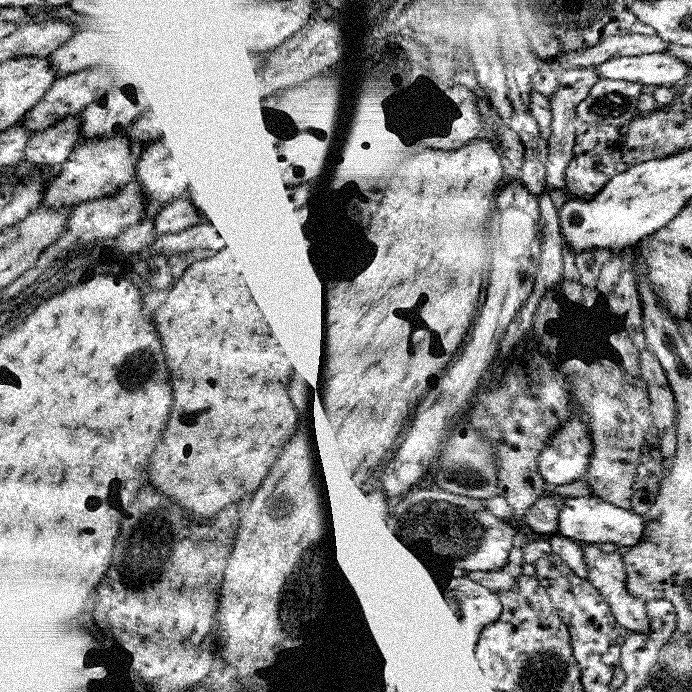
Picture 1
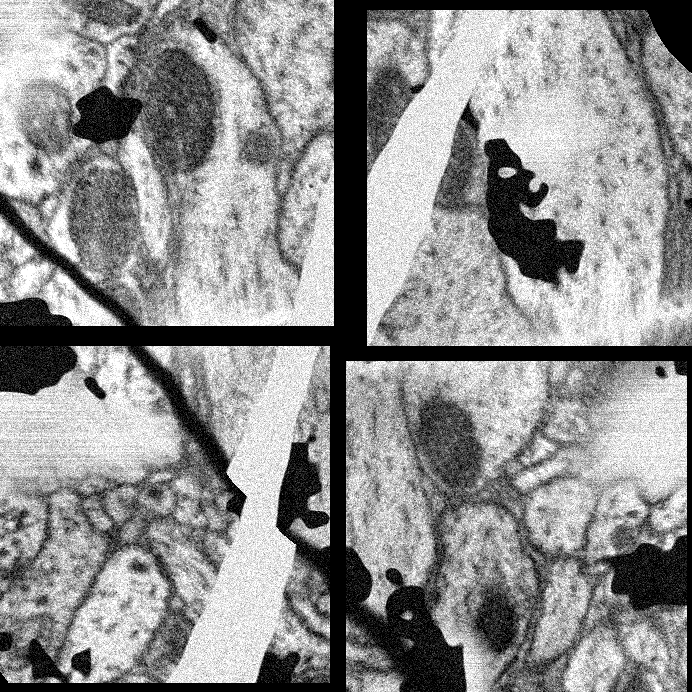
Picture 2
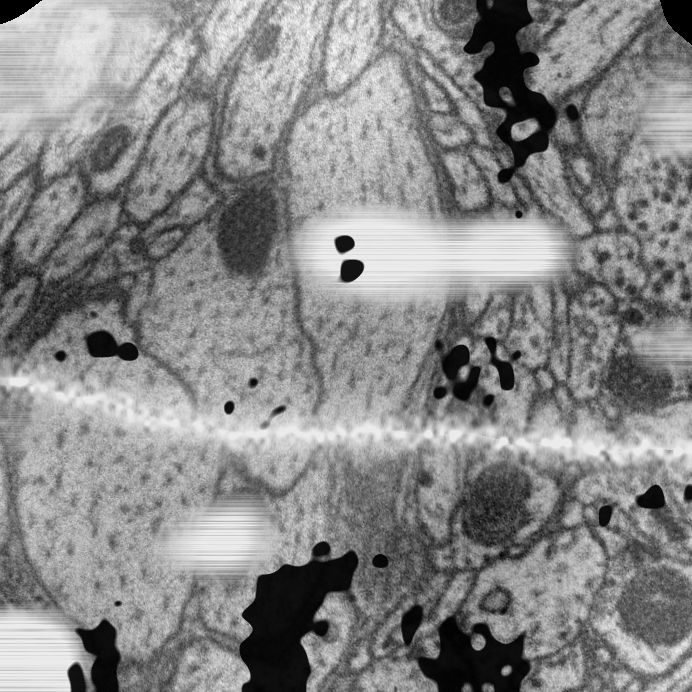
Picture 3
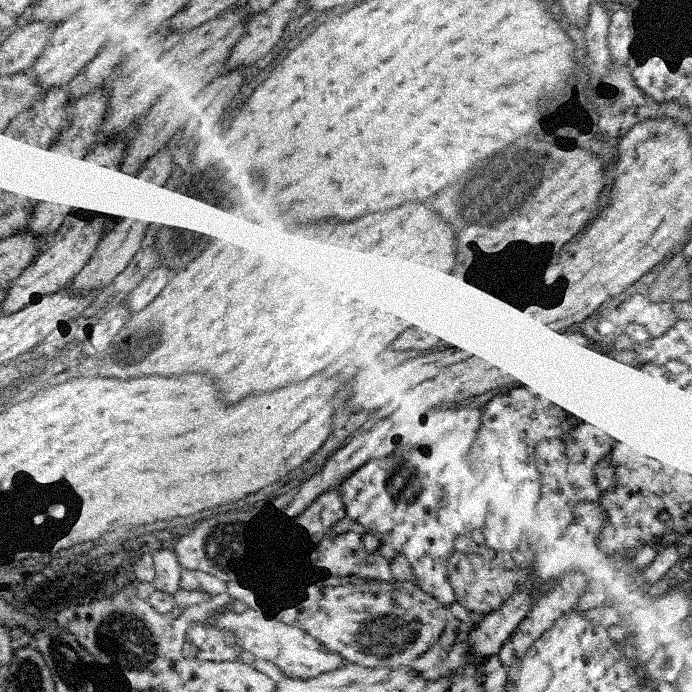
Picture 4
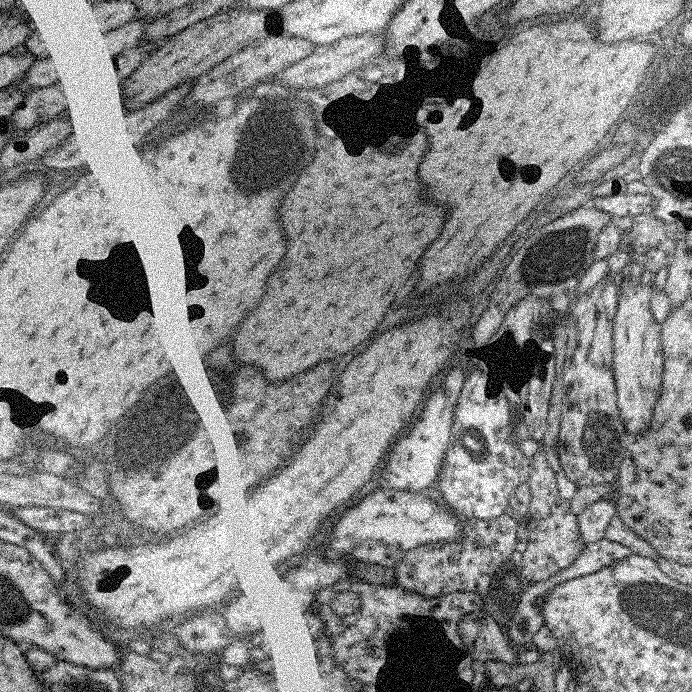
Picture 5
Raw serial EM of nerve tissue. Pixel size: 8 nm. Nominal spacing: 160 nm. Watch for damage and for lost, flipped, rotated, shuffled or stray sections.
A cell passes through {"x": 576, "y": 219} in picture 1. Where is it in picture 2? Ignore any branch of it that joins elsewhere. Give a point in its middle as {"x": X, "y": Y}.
{"x": 110, "y": 625}

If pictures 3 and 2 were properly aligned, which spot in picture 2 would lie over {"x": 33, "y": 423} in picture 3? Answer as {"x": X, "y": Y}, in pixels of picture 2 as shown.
{"x": 664, "y": 212}

